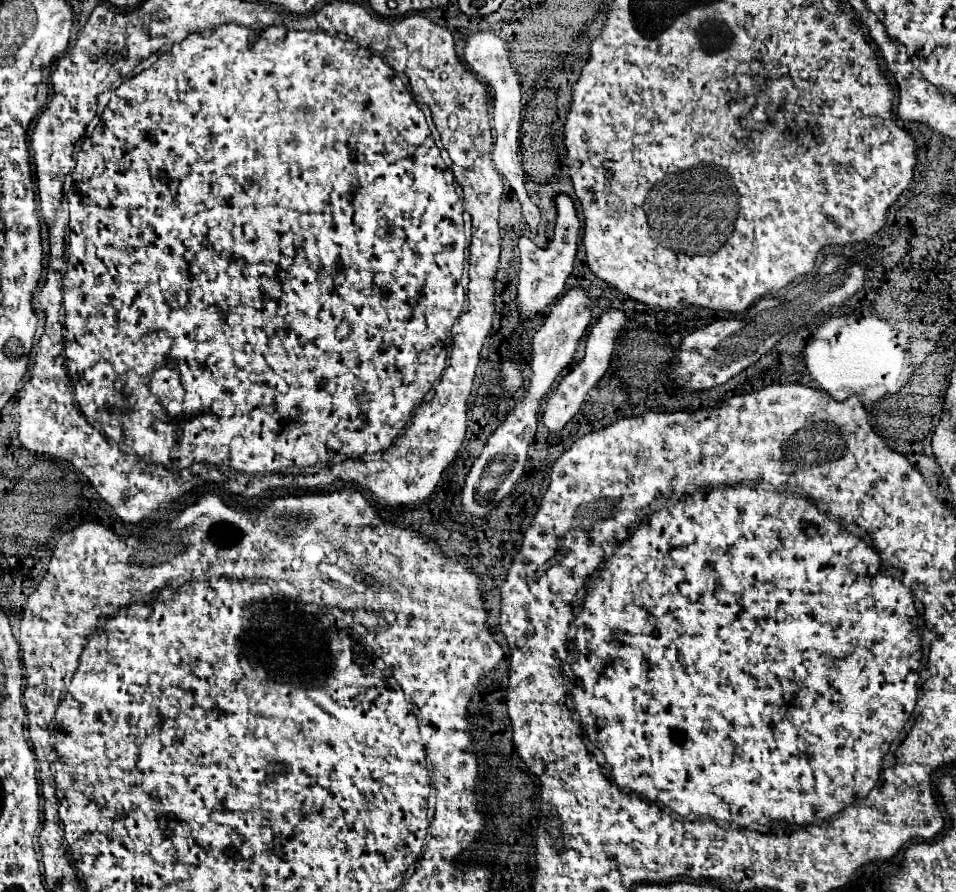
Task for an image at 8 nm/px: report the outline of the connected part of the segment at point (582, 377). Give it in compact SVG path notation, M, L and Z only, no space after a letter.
M605 310L601 314L601 318L597 320L597 324L593 326L589 338L587 338L587 348L585 348L585 358L559 382L557 390L551 392L551 396L547 396L547 402L545 402L545 410L543 410L543 424L557 432L561 430L579 410L579 406L583 404L585 400L585 394L597 384L597 380L605 374L605 370L609 368L609 362L611 362L611 356L615 352L615 346L617 346L617 338L621 336L621 332L625 330L627 326L627 314L623 310Z

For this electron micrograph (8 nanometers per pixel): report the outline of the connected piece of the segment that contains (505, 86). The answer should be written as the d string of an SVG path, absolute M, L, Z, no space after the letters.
M473 32L469 38L467 38L467 44L465 44L465 64L469 70L473 70L477 76L485 78L489 82L489 86L493 88L495 92L495 102L493 102L493 122L495 122L495 132L503 130L503 128L515 128L515 126L505 126L503 120L517 120L517 118L511 118L511 116L521 116L521 114L511 114L511 108L509 106L519 106L521 102L521 96L519 96L519 80L517 80L517 74L511 66L511 60L509 60L509 52L505 48L505 42L493 34L493 32Z

